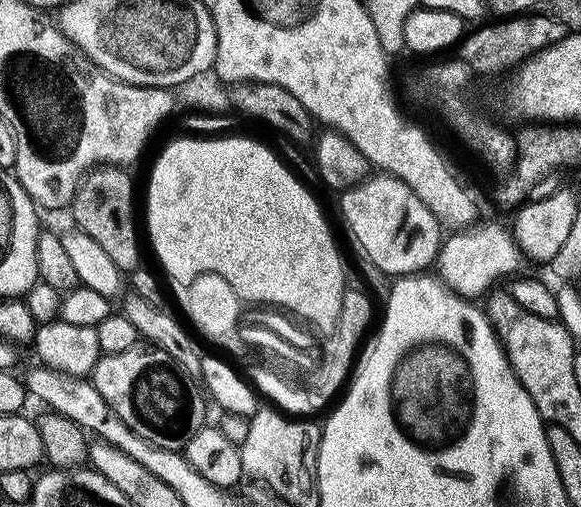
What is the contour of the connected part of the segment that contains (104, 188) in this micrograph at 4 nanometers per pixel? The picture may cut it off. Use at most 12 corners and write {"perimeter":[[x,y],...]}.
{"perimeter":[[94,168],[70,203],[73,224],[121,272],[139,269],[134,182]]}

